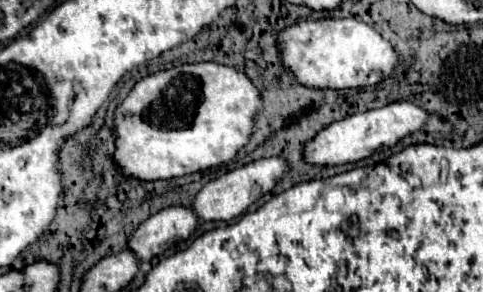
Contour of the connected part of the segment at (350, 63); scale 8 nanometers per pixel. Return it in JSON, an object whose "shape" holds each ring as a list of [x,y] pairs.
{"shape":[[[357,19],[299,21],[279,35],[281,59],[301,85],[315,89],[361,89],[387,79],[399,67],[399,53],[371,25]]]}

